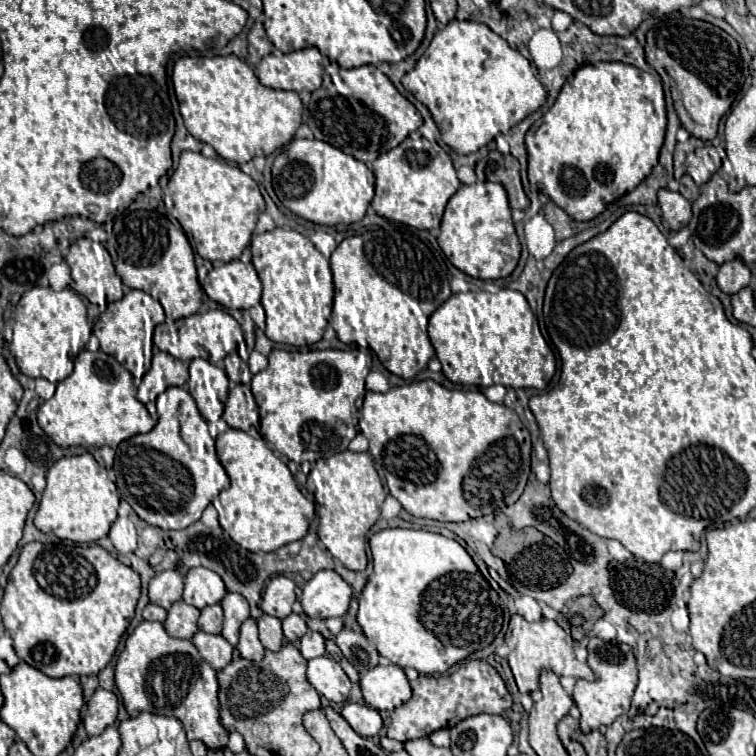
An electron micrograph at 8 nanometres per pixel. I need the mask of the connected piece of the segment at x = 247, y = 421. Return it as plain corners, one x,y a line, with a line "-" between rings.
234,384
230,388
222,418
230,428
238,428
246,432
252,424
259,427
257,425
259,413
256,410
257,404
250,385

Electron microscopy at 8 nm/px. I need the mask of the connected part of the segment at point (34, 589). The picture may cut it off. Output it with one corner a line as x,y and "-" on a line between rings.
30,542
20,550
20,558
14,566
14,570
8,576
8,584
4,590
4,600
2,600
2,620
6,630
10,632
12,640
14,640
14,650
16,654
28,662
30,666
38,668
40,672
52,676
52,678
62,678
62,676
84,676
84,674
98,674
114,656
118,642
122,638
122,634
126,632
130,620
134,618
134,608
136,602
140,598
140,576
126,564
122,564
118,558
114,558
110,552
106,552
102,546
98,544
72,544
72,542

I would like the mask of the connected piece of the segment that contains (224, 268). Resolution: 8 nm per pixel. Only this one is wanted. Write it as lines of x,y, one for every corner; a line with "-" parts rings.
232,260
208,272
204,292
228,310
248,310
260,302
262,286
252,264

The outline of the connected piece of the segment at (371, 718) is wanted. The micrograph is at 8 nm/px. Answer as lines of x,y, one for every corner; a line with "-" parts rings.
346,704
340,712
346,722
354,728
356,734
362,738
372,738
382,730
382,718
376,708
366,704

